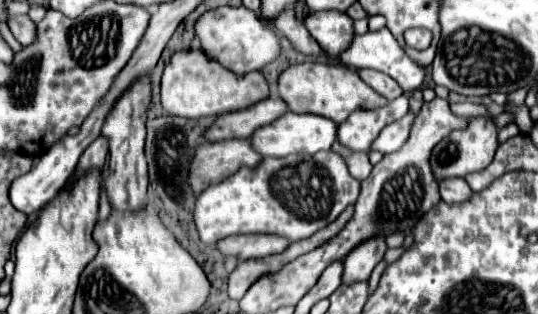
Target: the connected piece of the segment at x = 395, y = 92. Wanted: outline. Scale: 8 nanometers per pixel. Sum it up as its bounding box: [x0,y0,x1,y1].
[358,70,404,100]

